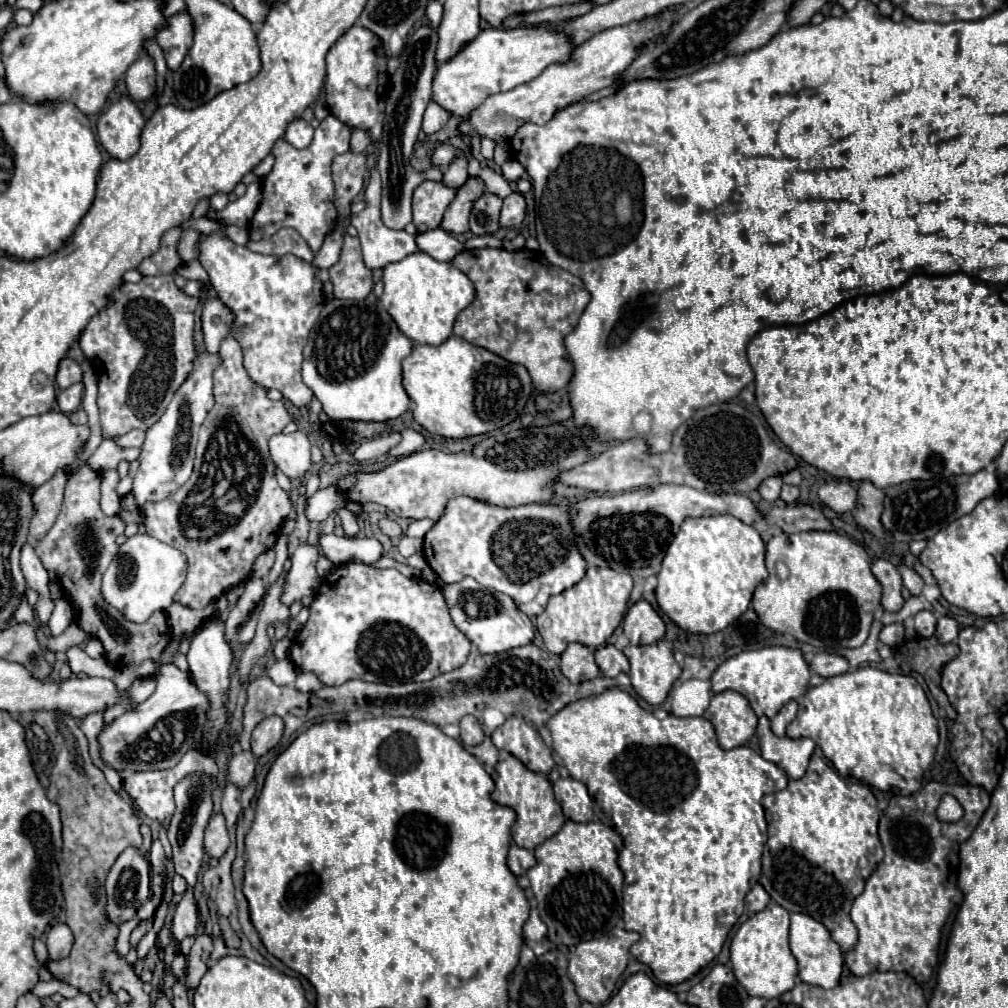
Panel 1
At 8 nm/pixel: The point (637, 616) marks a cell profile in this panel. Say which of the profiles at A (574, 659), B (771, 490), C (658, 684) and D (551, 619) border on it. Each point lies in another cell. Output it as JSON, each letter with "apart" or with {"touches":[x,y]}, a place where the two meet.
{"A":"apart","B":"apart","C":{"touches":[645,644]},"D":{"touches":[623,616]}}

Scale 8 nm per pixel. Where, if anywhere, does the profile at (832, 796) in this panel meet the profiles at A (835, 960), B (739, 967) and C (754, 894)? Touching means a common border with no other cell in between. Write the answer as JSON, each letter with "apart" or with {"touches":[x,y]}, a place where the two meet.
{"A":{"touches":[822,925]},"B":{"touches":[781,906]},"C":{"touches":[765,890]}}

